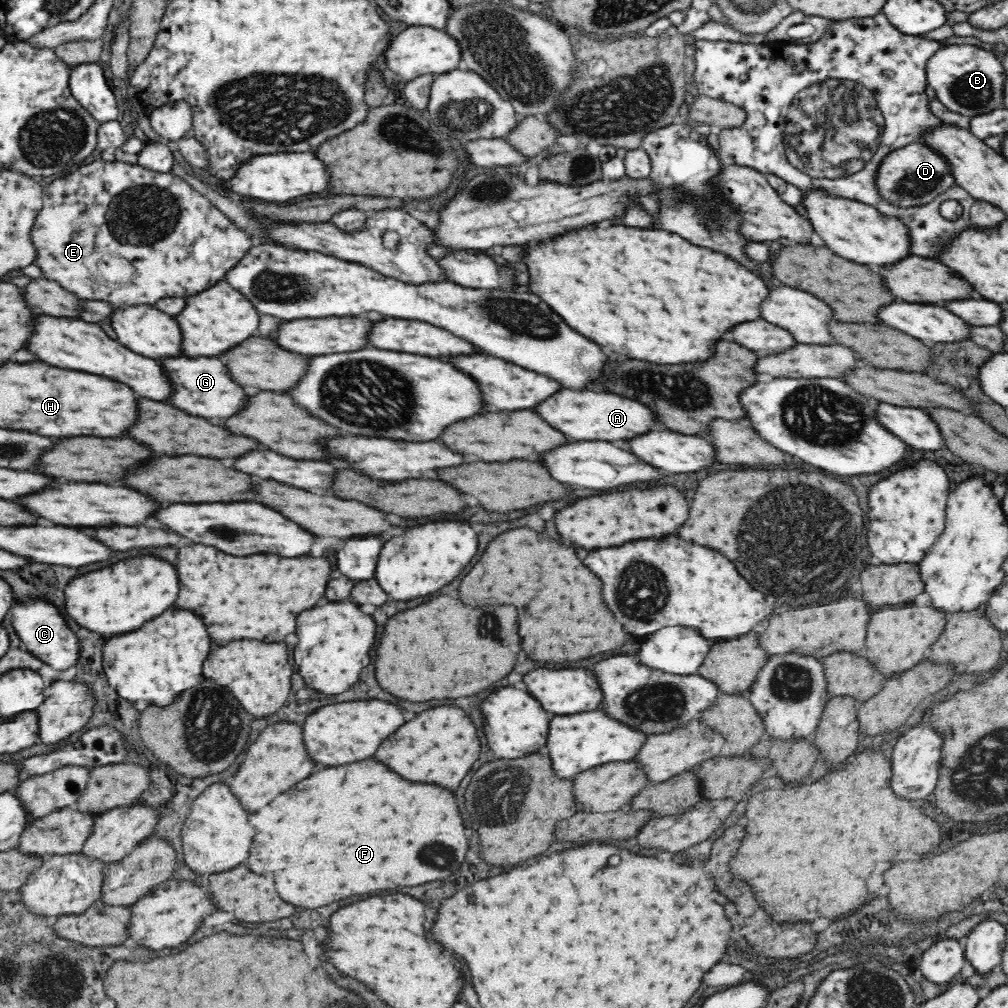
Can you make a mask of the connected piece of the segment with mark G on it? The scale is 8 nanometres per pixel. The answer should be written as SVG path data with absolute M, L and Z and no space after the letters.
M172 358L172 362L164 362L168 366L168 374L180 382L180 394L170 402L176 406L184 406L190 414L200 414L206 418L230 418L248 408L250 396L246 388L230 376L228 366L218 358Z

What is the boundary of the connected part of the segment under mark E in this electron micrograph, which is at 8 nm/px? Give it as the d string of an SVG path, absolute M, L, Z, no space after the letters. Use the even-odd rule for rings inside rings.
M99 159L78 168L76 171L60 177L44 186L44 204L42 210L39 212L40 218L36 220L34 226L34 234L32 234L32 241L36 247L36 266L40 267L43 276L50 280L56 280L68 291L78 295L81 299L87 300L103 300L106 302L118 302L118 306L124 304L154 304L161 298L170 298L170 296L194 296L198 292L204 292L208 288L212 288L216 282L225 280L226 274L234 268L252 246L254 240L252 236L246 234L244 229L239 228L234 224L234 220L230 220L224 212L212 206L212 202L197 192L184 181L184 179L174 176L172 173L161 173L148 169L148 167L141 167L138 164L130 164L122 161L104 161ZM104 242L112 242L116 250L108 250L108 246L104 246ZM154 290L166 290L160 296L146 296L144 292L154 292Z

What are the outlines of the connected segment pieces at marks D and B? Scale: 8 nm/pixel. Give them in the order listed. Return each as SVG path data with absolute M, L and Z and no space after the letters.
M922 138L888 154L880 163L876 181L878 181L880 193L889 202L904 207L926 205L952 185L957 184L956 177L952 175L948 157L942 151L928 145Z
M949 43L942 46L927 62L928 83L934 89L938 101L948 109L971 117L1006 109L1005 87L1007 70L1002 59L992 50L976 45Z

